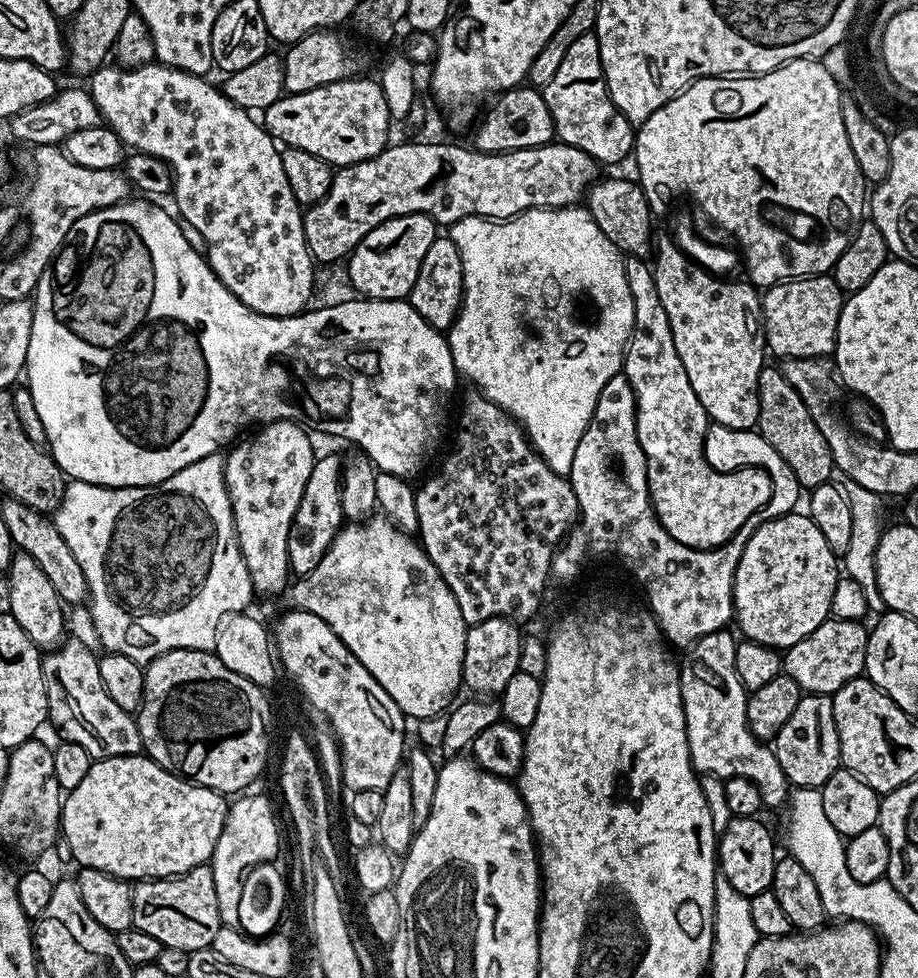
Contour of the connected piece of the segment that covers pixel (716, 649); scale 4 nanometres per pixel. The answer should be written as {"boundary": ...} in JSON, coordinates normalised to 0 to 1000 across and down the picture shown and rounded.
{"boundary":[[[796,645],[775,646],[759,654],[740,676],[743,722],[747,730],[747,755],[752,763],[754,783],[771,793],[807,793],[817,796],[832,817],[832,826],[845,826],[861,813],[861,803],[844,768],[829,759],[817,746],[813,734],[816,707],[808,701],[800,681],[800,665],[804,657]]]}

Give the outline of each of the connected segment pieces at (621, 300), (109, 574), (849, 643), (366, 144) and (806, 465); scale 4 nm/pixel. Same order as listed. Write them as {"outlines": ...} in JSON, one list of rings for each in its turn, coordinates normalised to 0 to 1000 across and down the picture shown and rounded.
{"outlines":[[[[636,211],[580,213],[556,225],[547,226],[529,225],[525,221],[509,221],[490,230],[490,243],[495,252],[499,252],[505,285],[505,308],[501,311],[501,320],[486,339],[497,379],[519,396],[515,398],[522,404],[541,413],[571,439],[576,454],[583,458],[584,464],[592,468],[595,476],[603,481],[603,485],[618,487],[621,476],[625,476],[625,460],[630,460],[630,452],[634,452],[634,444],[649,418],[651,403],[656,403],[656,395],[660,395],[664,387],[676,383],[680,359],[684,357],[684,348],[688,345],[691,305],[686,305],[686,288],[682,288],[682,263],[673,256],[673,252],[669,252],[669,247],[664,247],[664,243],[660,243],[660,239],[656,239],[656,235],[651,235],[651,227],[647,227],[647,223]]],[[[229,464],[163,499],[112,499],[74,491],[59,531],[63,546],[81,562],[94,587],[100,638],[113,667],[137,669],[154,681],[185,665],[234,664],[235,649],[249,631],[265,627],[277,610],[272,587],[259,558],[248,502],[244,496],[244,466]]],[[[898,634],[887,648],[878,648],[874,656],[853,668],[853,690],[865,693],[865,697],[869,697],[873,706],[880,710],[905,710],[922,701],[922,697],[941,687],[947,643],[939,639],[937,634]]],[[[380,80],[356,86],[346,92],[308,96],[285,115],[288,132],[295,135],[306,148],[333,153],[333,157],[342,157],[342,162],[351,162],[363,170],[389,168],[407,162],[423,150],[425,146],[423,134],[429,130],[429,124],[425,112],[420,112],[420,96],[416,96],[413,85],[408,81],[392,81]]],[[[834,374],[826,382],[826,415],[828,416],[828,431],[826,441],[834,448],[847,464],[852,464],[852,472],[865,481],[865,489],[869,489],[873,500],[883,501],[903,494],[906,489],[906,465],[904,456],[900,456],[900,448],[895,448],[895,440],[887,436],[887,427],[882,427],[882,419],[878,419],[878,411],[856,391],[849,375]]]]}

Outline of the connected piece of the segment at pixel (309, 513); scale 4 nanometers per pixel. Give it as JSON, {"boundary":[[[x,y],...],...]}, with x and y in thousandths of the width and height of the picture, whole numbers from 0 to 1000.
{"boundary":[[[350,465],[340,478],[340,488],[329,505],[320,534],[316,534],[316,558],[314,559],[314,579],[319,590],[336,589],[351,575],[355,562],[362,556],[370,540],[376,535],[371,504],[371,471],[362,466]]]}

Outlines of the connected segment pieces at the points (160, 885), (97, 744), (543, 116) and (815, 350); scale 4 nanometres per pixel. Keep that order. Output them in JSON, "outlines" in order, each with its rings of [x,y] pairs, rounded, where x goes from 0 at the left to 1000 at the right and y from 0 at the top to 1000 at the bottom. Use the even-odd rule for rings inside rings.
{"outlines":[[[[217,883],[211,890],[196,896],[176,900],[155,900],[144,909],[146,939],[144,948],[159,951],[159,955],[172,959],[175,967],[210,973],[230,969],[233,955],[240,950],[237,914],[233,911],[233,894],[227,883]]],[[[71,653],[47,672],[48,700],[52,715],[52,736],[75,761],[89,763],[101,777],[154,772],[157,760],[148,733],[133,726],[111,701],[106,668],[100,668],[87,654]]],[[[563,88],[546,93],[541,98],[545,99],[528,115],[526,111],[525,118],[517,128],[516,150],[520,155],[559,155],[602,146],[606,130],[589,91]]],[[[902,280],[853,286],[850,290],[831,296],[828,321],[836,359],[855,368],[905,365],[911,359],[913,325],[920,306],[920,300]]]]}

